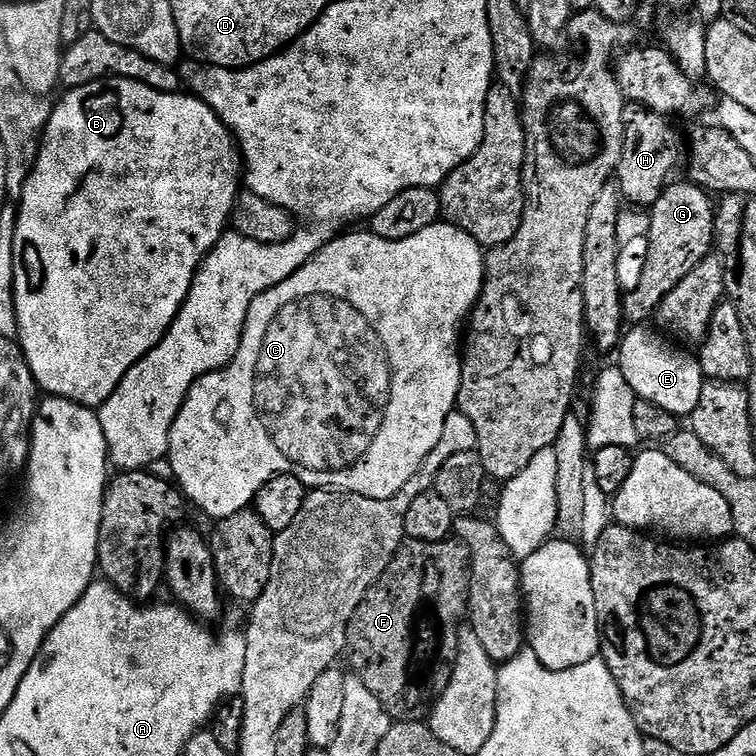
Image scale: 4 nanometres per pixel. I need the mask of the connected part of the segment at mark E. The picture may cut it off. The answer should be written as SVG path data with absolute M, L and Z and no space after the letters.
M635 325L624 334L618 349L618 366L639 399L654 402L678 418L689 417L697 408L706 383L699 359L659 331L650 329L647 325Z

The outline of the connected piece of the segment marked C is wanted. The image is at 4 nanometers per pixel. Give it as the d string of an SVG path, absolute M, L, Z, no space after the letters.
M447 222L431 224L426 226L426 230L414 234L414 238L402 238L401 240L378 238L371 230L364 230L364 232L352 231L356 230L345 231L337 236L336 239L331 240L325 248L321 248L317 256L311 257L305 264L301 264L300 269L290 278L280 281L279 284L272 288L267 288L262 294L258 294L258 298L254 298L254 302L248 311L242 342L238 346L238 354L225 368L221 368L219 372L211 372L203 376L198 382L194 382L186 402L182 402L182 410L178 410L178 418L174 418L174 426L170 430L170 446L168 447L166 464L172 467L173 474L171 473L171 475L174 477L180 491L184 493L187 503L189 505L197 504L212 519L212 522L219 522L230 518L230 514L238 514L245 511L255 501L258 490L262 490L262 486L266 486L266 482L270 482L270 478L281 476L282 474L297 476L305 486L312 490L353 492L359 496L374 498L375 500L394 498L403 490L406 482L410 482L410 478L414 478L414 474L420 472L420 467L426 462L430 450L434 450L434 446L438 446L438 438L442 438L442 426L446 426L446 418L450 413L457 411L456 399L458 398L458 390L462 382L462 366L460 365L462 352L458 345L461 343L462 333L466 328L466 321L471 317L473 308L480 303L480 295L484 289L485 249L481 248L478 242L474 242L474 238L470 238L470 234L466 234L466 230L458 230L458 226Z

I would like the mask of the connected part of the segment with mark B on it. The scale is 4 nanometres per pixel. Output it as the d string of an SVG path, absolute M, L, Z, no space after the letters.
M109 76L106 80L95 80L86 86L78 86L77 88L65 91L65 96L55 101L52 113L48 119L48 125L44 127L44 135L40 146L40 153L36 155L36 167L33 168L28 176L28 181L24 183L24 192L20 195L19 212L17 214L17 230L14 231L13 246L13 296L14 306L17 310L17 330L18 343L24 352L26 362L30 366L30 370L34 374L37 385L41 389L44 388L49 397L60 396L63 400L69 400L75 404L80 404L84 408L93 410L99 409L100 405L105 404L110 398L110 394L118 391L122 378L126 378L129 370L139 362L143 356L150 350L154 350L154 346L158 346L158 342L162 342L162 338L170 330L170 326L174 322L174 318L180 312L180 307L186 302L190 286L194 282L196 272L200 269L200 264L214 250L216 243L229 231L230 221L233 212L236 211L238 197L242 192L242 157L238 151L238 145L229 132L227 126L220 121L220 115L213 108L200 99L195 94L187 94L183 91L179 92L159 92L145 84L139 84L133 80L127 80L121 76Z

